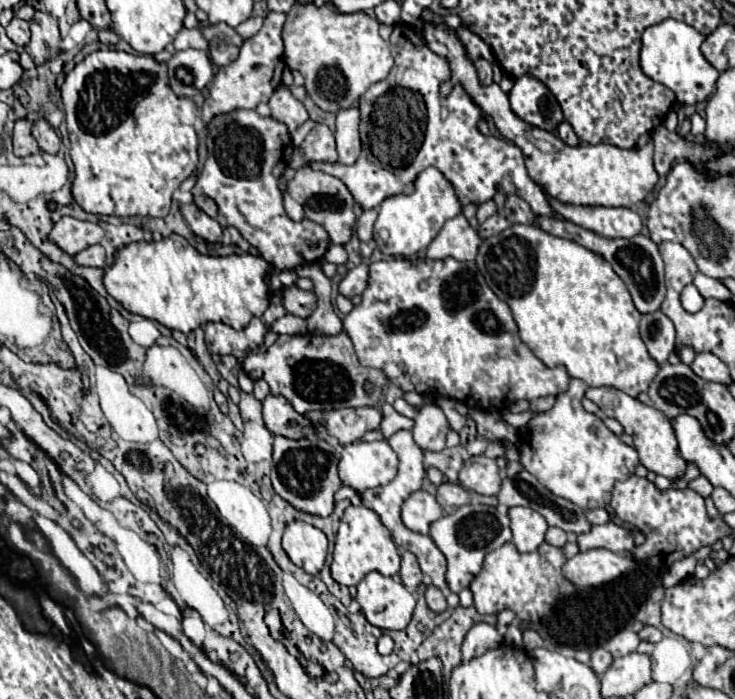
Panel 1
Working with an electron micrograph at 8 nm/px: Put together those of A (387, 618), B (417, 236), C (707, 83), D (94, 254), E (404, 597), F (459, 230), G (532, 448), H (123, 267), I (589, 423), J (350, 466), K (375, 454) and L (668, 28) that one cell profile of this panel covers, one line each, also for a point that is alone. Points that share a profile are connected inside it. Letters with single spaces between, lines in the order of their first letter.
A E
B
C L
D
F
G I
H
J K

